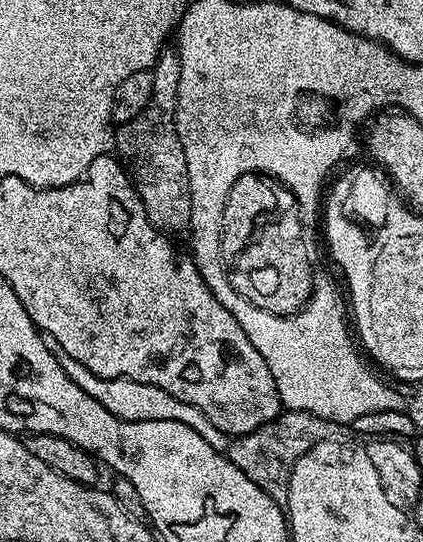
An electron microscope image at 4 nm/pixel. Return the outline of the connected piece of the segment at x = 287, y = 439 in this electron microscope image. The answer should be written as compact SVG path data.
M287 409L269 423L257 427L257 431L234 438L225 452L237 468L245 471L245 475L249 475L249 479L273 499L273 503L283 507L289 499L290 475L297 461L315 444L342 438L343 429L338 421L326 421L312 413Z

